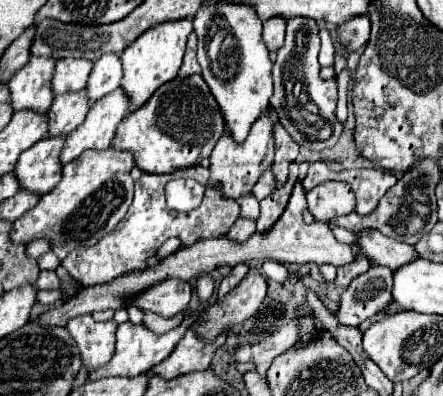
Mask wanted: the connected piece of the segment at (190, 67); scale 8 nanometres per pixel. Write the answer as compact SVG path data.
M194 32L188 36L188 48L186 48L186 56L184 56L184 64L180 68L180 76L192 76L192 74L198 74L200 68L198 68L198 60L196 60L196 36Z

